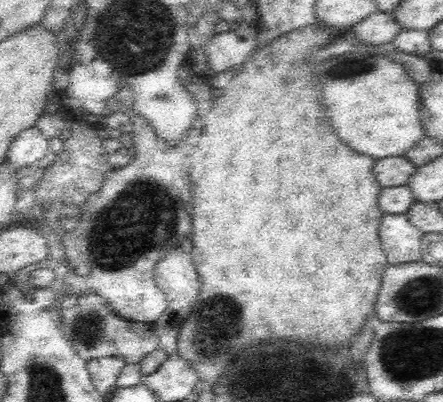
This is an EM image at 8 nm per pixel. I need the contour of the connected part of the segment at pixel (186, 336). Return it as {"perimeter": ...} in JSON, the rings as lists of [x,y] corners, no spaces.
{"perimeter":[[[318,24],[317,26],[312,25],[305,28],[300,28],[299,30],[293,30],[292,33],[287,33],[281,35],[279,38],[272,40],[269,44],[260,46],[259,49],[252,55],[252,57],[244,62],[241,70],[228,82],[227,86],[222,90],[215,92],[215,96],[219,96],[213,104],[213,108],[209,110],[209,114],[205,116],[205,128],[199,136],[199,142],[197,146],[193,148],[193,156],[191,156],[191,194],[193,194],[193,232],[191,232],[191,238],[193,238],[193,262],[197,266],[197,272],[199,272],[199,278],[201,278],[201,290],[199,290],[199,302],[192,304],[193,310],[190,310],[191,316],[185,320],[185,324],[181,326],[181,332],[177,336],[177,351],[176,354],[183,360],[189,362],[191,369],[195,370],[197,377],[199,377],[200,382],[203,384],[211,385],[215,384],[219,380],[219,374],[223,372],[223,368],[227,366],[227,362],[231,362],[235,358],[235,354],[243,348],[251,348],[259,342],[271,342],[271,338],[281,338],[281,340],[293,340],[297,344],[315,344],[315,346],[327,346],[327,348],[333,348],[333,350],[341,350],[341,346],[349,344],[350,338],[353,338],[361,330],[361,327],[365,323],[369,323],[369,319],[374,312],[374,308],[377,302],[377,297],[379,291],[381,290],[381,281],[385,269],[390,265],[389,261],[386,259],[386,254],[383,252],[383,247],[381,246],[381,240],[379,238],[379,229],[382,218],[385,214],[379,209],[377,204],[377,196],[379,190],[382,186],[377,183],[375,175],[373,175],[373,162],[375,159],[373,157],[363,156],[363,154],[357,154],[355,150],[349,150],[349,146],[345,146],[337,134],[335,134],[335,129],[329,124],[325,124],[325,114],[323,114],[323,106],[319,102],[321,98],[321,92],[319,92],[319,82],[317,82],[317,75],[315,75],[315,68],[321,63],[321,59],[316,57],[311,57],[313,54],[317,53],[322,47],[325,47],[336,39],[336,31]]]}

